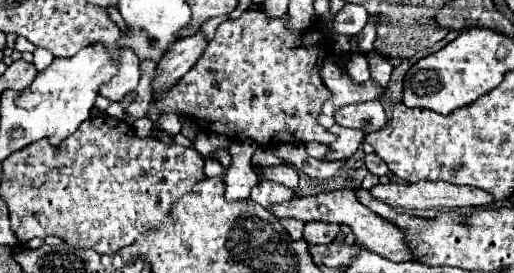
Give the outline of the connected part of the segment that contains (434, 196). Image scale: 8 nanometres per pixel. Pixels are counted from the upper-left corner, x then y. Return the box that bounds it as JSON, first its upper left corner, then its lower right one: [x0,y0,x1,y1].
[370,182,494,210]

